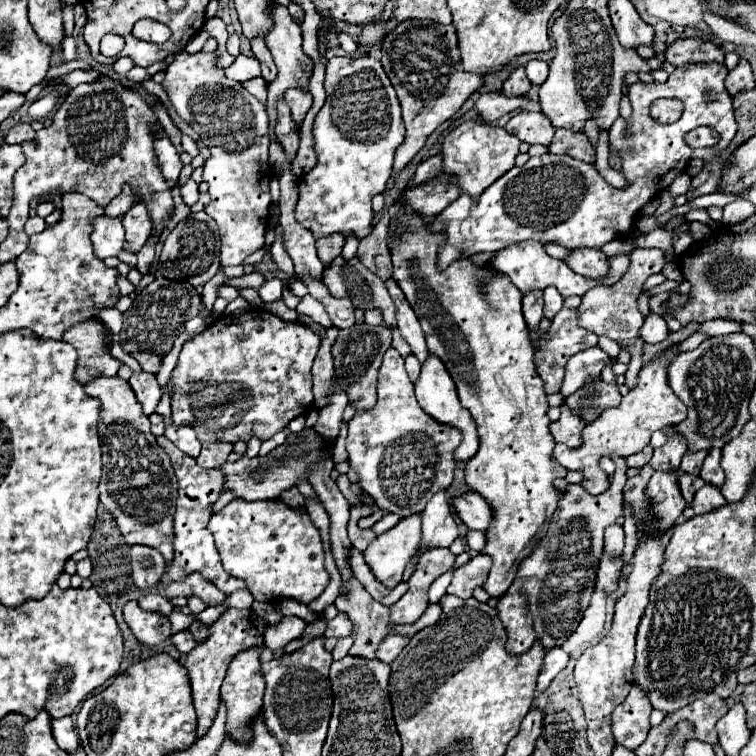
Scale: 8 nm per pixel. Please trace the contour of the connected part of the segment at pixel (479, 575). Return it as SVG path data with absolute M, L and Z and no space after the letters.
M479 554L471 558L465 566L457 568L453 574L453 582L449 586L449 594L455 594L459 598L473 596L473 590L481 584L485 584L485 578L491 570L491 558L485 554Z

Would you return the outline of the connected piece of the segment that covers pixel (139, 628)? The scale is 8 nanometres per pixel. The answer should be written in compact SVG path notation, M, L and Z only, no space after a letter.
M135 600L127 602L123 608L123 618L129 624L131 632L141 644L155 646L171 636L171 622L167 616L157 612L145 612Z

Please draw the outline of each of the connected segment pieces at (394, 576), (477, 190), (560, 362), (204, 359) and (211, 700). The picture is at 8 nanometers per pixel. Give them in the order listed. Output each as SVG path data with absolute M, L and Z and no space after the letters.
M421 516L403 518L395 528L377 536L363 552L373 576L389 590L401 582L409 558L415 554L421 540Z
M467 120L459 128L449 132L443 140L441 150L443 172L449 176L457 176L461 192L477 200L497 178L501 178L515 166L517 154L519 154L519 140L513 138L505 128Z
M563 308L551 322L551 328L533 342L533 348L535 348L535 368L537 368L537 374L541 376L541 380L545 382L545 392L547 394L555 394L559 392L561 388L561 382L563 382L563 372L565 372L565 364L571 356L575 356L577 352L581 350L587 350L591 346L597 346L597 336L593 332L587 332L583 330L581 326L577 326L577 310L569 310L569 308Z
M251 310L243 316L223 314L203 334L189 340L173 370L173 422L183 418L185 426L193 426L197 438L219 442L249 442L253 436L269 440L281 432L293 418L303 416L313 406L313 382L311 366L317 356L321 340L317 334L301 322L283 322L279 316L267 316L267 310Z
M227 608L221 618L209 626L209 640L203 644L197 644L187 656L185 656L185 668L189 672L191 678L191 688L193 688L193 700L195 700L195 710L197 710L197 736L205 736L207 730L211 728L217 710L219 710L219 688L221 682L227 674L229 662L241 652L241 650L249 650L249 648L257 648L263 644L263 628L265 622L263 618L255 616L251 610L235 610L235 608Z

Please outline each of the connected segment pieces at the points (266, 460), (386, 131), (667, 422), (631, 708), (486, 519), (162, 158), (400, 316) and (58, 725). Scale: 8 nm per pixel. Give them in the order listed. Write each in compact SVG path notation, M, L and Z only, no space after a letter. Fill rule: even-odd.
M303 430L299 434L289 434L287 442L275 450L271 450L267 456L241 456L237 462L225 462L219 466L219 470L225 476L223 490L231 490L237 498L255 502L255 500L273 500L279 498L279 494L287 488L291 488L299 478L307 478L307 464L319 460L323 452L331 450L331 446L325 446L325 440L315 430Z
M371 56L331 58L325 66L325 74L325 90L329 90L329 100L323 104L313 124L315 152L319 162L299 180L295 218L307 230L311 230L315 238L325 238L331 234L343 234L347 238L353 234L357 240L361 240L373 230L371 200L375 194L385 190L393 168L395 150L405 138L401 106L381 62ZM349 118L353 118L355 124L341 122ZM359 124L367 128L355 130Z
M669 348L663 352L663 356L665 358L655 358L647 366L643 366L643 370L639 372L637 388L633 388L627 396L623 396L621 406L613 410L605 410L605 414L601 414L597 422L585 426L583 442L579 448L565 450L563 444L555 446L555 460L567 470L583 472L581 486L589 494L603 494L609 488L609 476L599 466L599 460L603 456L627 458L631 454L637 454L649 444L649 438L655 430L665 426L675 426L685 420L687 414L685 404L675 396L675 392L667 384L667 362L675 356L675 352Z
M633 686L629 696L617 710L613 710L613 736L619 746L637 750L649 734L651 702L639 686Z
M463 492L455 496L453 508L469 530L485 530L491 524L493 510L477 492Z
M161 138L155 142L155 156L157 156L157 162L161 166L161 174L169 186L169 190L173 190L177 186L179 172L183 168L177 148L171 144L169 138Z
M387 280L387 290L397 306L397 322L399 322L399 330L403 334L403 338L407 340L407 344L411 346L413 354L417 356L417 360L423 364L429 356L429 350L427 350L427 344L425 344L425 334L419 326L419 318L417 314L413 312L413 308L409 306L409 302L405 300L405 294L401 292L401 288L397 286L395 280Z
M65 716L61 720L53 720L51 722L51 732L53 732L53 738L59 744L59 748L63 748L67 752L77 752L79 750L79 738L77 738L75 724L73 724L71 716Z

